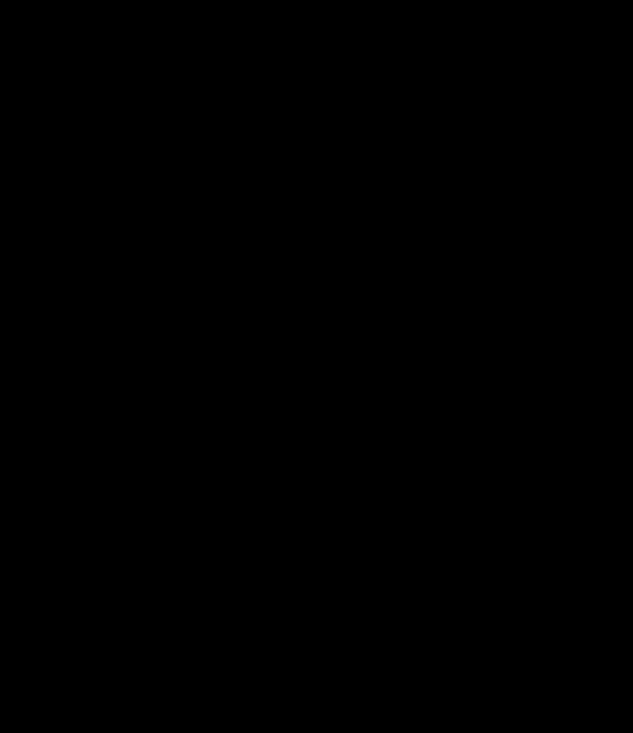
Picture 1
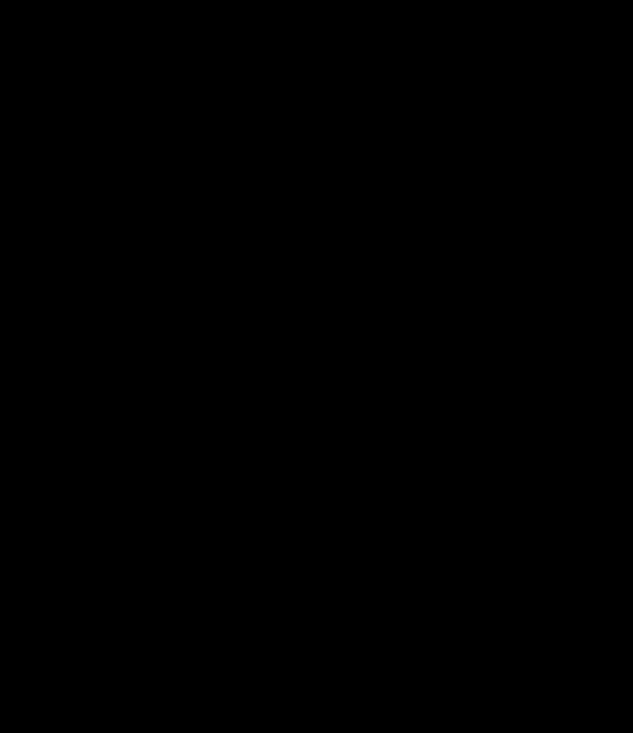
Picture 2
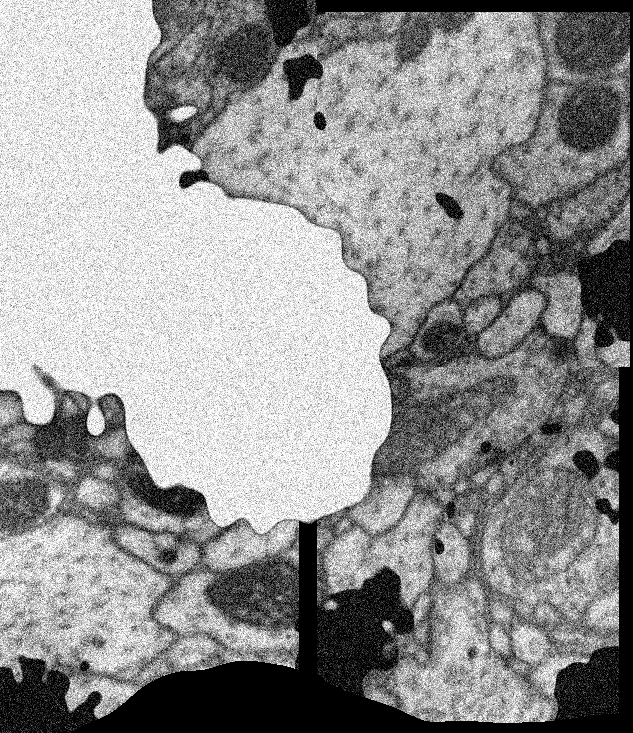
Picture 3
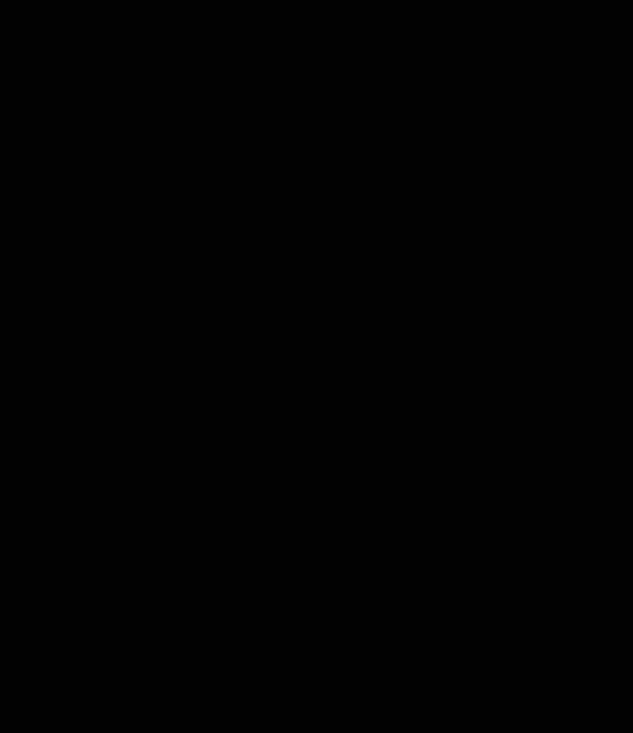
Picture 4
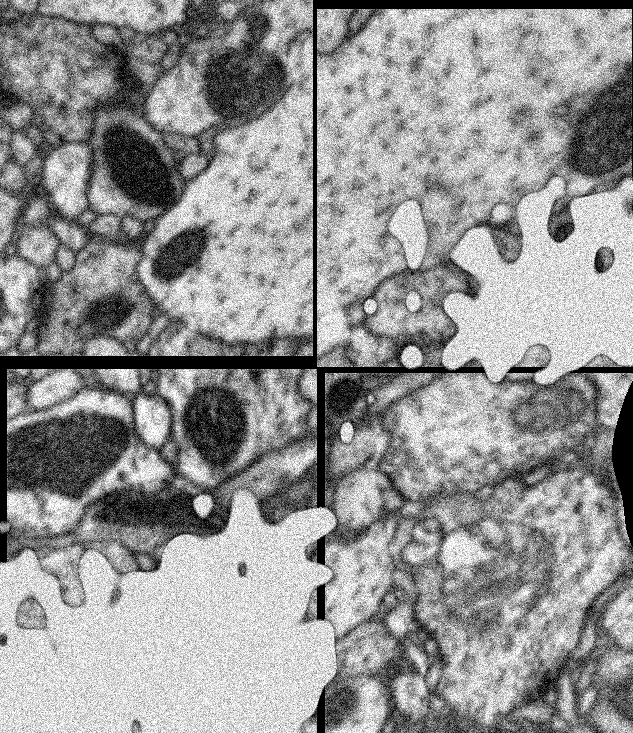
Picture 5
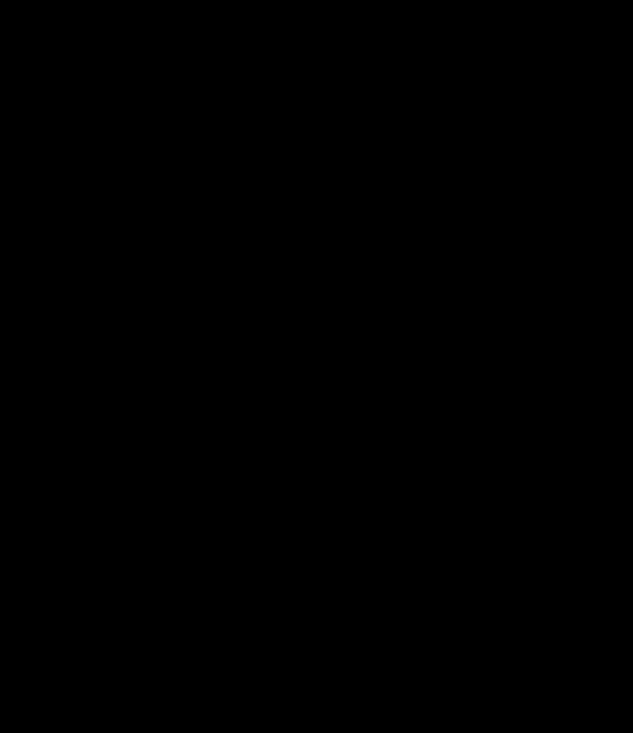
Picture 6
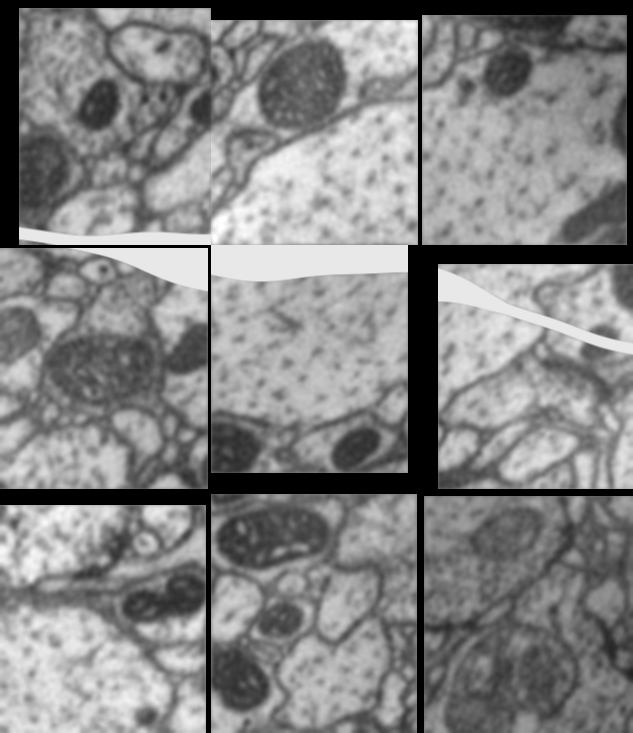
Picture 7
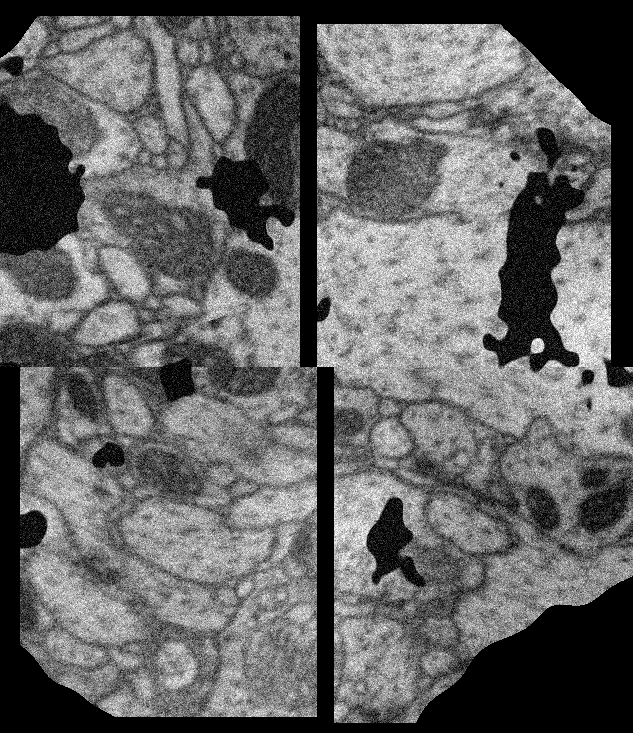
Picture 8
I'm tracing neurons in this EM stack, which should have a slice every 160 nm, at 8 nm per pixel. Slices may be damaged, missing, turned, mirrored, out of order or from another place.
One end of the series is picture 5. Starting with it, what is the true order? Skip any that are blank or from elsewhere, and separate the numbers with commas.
5, 8, 7, 3

